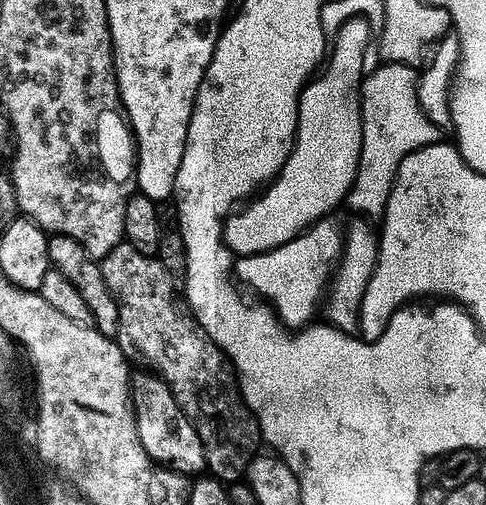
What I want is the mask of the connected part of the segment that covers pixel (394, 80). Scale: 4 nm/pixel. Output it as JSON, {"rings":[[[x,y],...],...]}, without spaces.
{"rings":[[[385,62],[374,68],[362,82],[361,157],[345,204],[362,215],[378,219],[386,210],[400,163],[420,147],[439,144],[442,129],[428,119],[419,105],[418,73],[413,66]]]}

